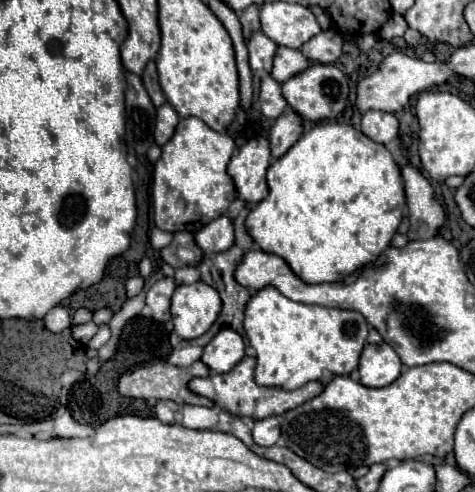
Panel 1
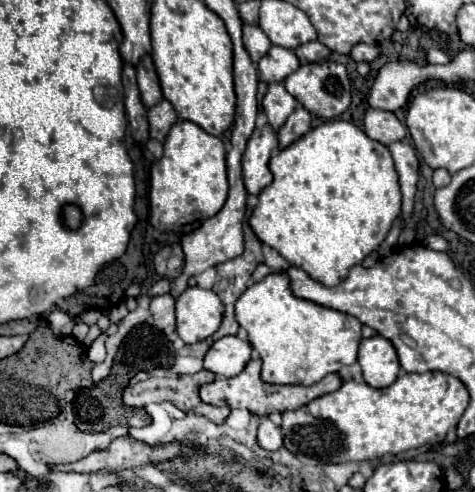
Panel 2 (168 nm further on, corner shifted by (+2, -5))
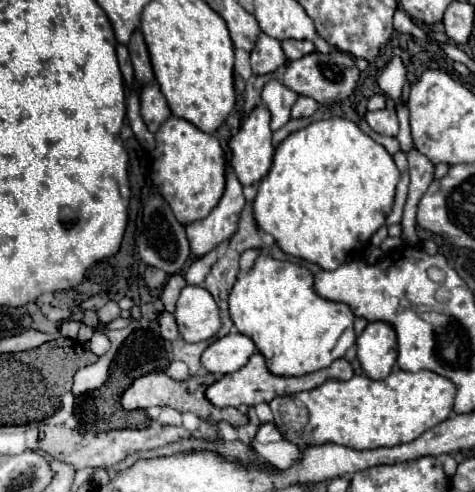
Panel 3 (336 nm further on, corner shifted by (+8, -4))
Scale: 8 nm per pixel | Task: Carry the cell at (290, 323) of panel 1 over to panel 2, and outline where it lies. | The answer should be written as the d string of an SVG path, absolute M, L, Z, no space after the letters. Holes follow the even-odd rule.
M270 274L250 286L235 304L238 324L248 332L248 342L260 354L262 380L266 384L302 384L320 382L340 366L356 362L362 340L362 324L350 314L300 300L290 292L284 274Z

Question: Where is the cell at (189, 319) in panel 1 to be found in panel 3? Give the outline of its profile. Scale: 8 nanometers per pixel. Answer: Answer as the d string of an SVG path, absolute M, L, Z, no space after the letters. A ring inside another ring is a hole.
M186 285L178 297L174 317L182 339L188 343L214 337L222 325L218 305L204 287Z

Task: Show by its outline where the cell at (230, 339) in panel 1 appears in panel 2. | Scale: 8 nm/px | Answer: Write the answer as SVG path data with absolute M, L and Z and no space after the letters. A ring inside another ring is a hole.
M224 336L212 344L204 358L204 368L218 376L236 376L250 360L252 346L238 336Z

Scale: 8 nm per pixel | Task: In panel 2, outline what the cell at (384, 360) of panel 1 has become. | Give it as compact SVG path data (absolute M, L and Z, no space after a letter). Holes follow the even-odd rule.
M372 336L362 340L358 350L358 362L362 366L362 376L372 388L390 386L400 374L400 362L390 340L382 336Z

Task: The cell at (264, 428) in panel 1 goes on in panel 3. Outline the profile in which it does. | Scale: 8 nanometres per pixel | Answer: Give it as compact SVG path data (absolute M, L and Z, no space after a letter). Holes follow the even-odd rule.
M266 423L266 425L260 425L260 429L258 429L258 433L256 433L256 441L260 441L260 443L282 441L282 435L280 435L280 431L276 429L276 425Z

